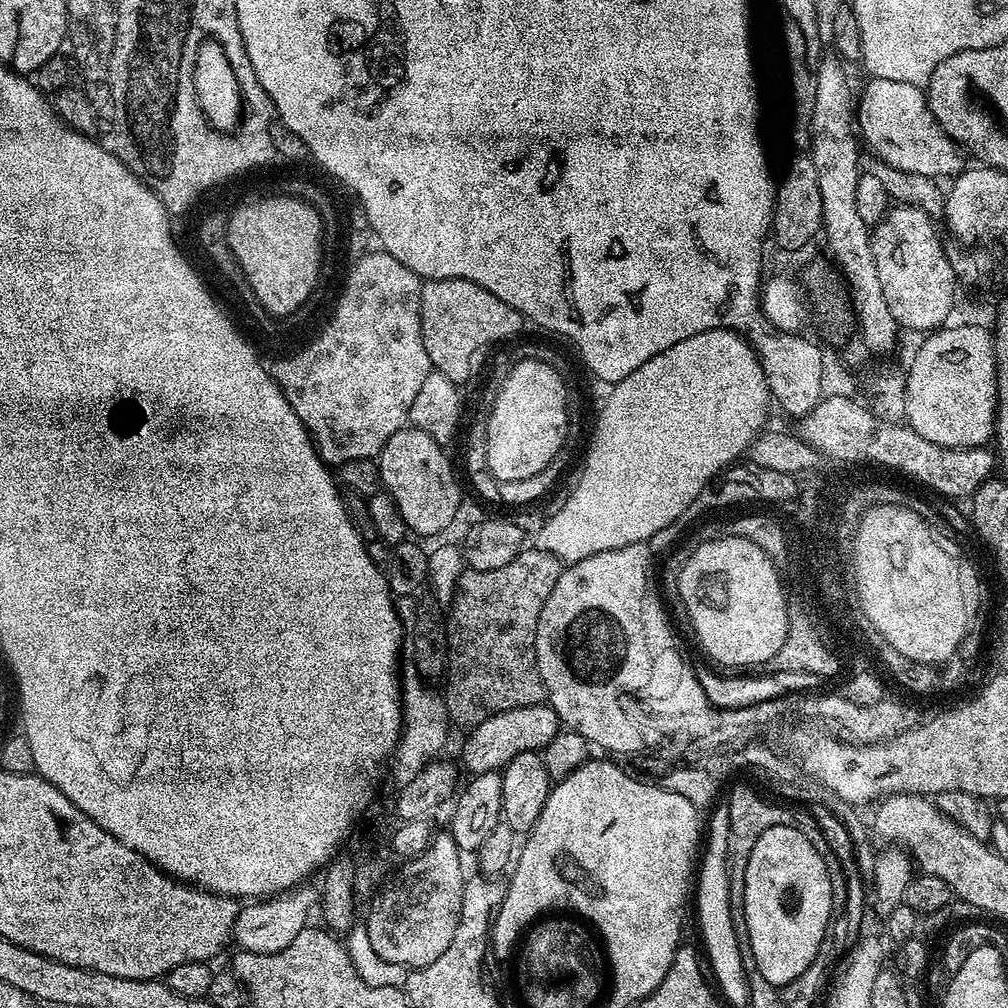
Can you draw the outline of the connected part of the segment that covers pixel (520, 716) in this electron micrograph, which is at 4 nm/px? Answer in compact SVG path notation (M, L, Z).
M547 703L494 712L467 733L464 740L464 764L469 773L500 772L523 752L540 752L561 731L562 724Z

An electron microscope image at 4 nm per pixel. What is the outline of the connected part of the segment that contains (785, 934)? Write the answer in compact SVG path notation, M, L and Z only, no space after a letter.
M770 826L770 830L766 830L758 838L758 842L754 842L754 850L750 850L750 862L746 862L744 871L744 885L746 886L746 930L750 930L750 950L754 950L756 971L762 974L762 978L766 978L766 982L770 982L778 990L783 989L784 985L794 982L794 978L798 978L802 970L811 966L826 934L831 908L831 884L827 876L826 862L823 861L818 850L804 837L804 833L790 826Z

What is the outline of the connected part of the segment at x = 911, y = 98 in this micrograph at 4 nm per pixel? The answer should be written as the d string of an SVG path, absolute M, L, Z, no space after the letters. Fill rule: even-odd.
M872 78L868 80L864 93L858 96L858 132L863 143L868 143L868 148L873 157L884 164L894 166L898 170L906 170L914 174L922 174L933 178L948 176L955 178L964 171L966 161L960 157L961 149L956 141L951 140L942 130L942 126L928 109L928 98L923 87L911 85L907 82L890 81L887 78Z

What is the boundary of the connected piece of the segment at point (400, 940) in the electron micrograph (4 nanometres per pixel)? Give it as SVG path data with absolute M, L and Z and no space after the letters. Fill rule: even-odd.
M437 831L424 852L402 863L400 873L392 881L389 879L380 893L377 891L371 897L366 927L370 946L374 946L378 958L386 958L386 962L411 970L430 966L430 962L450 946L454 930L458 930L458 914L462 914L466 873L460 859L462 853L451 831Z

